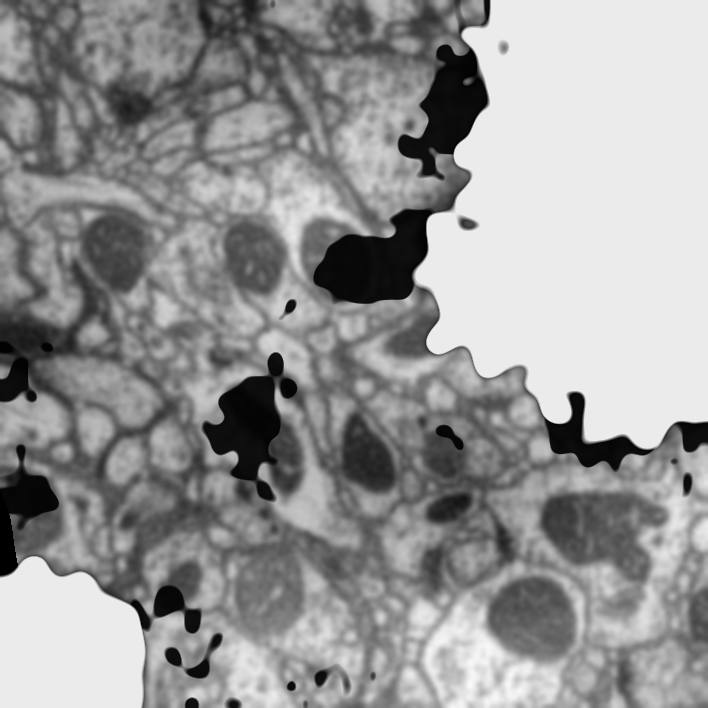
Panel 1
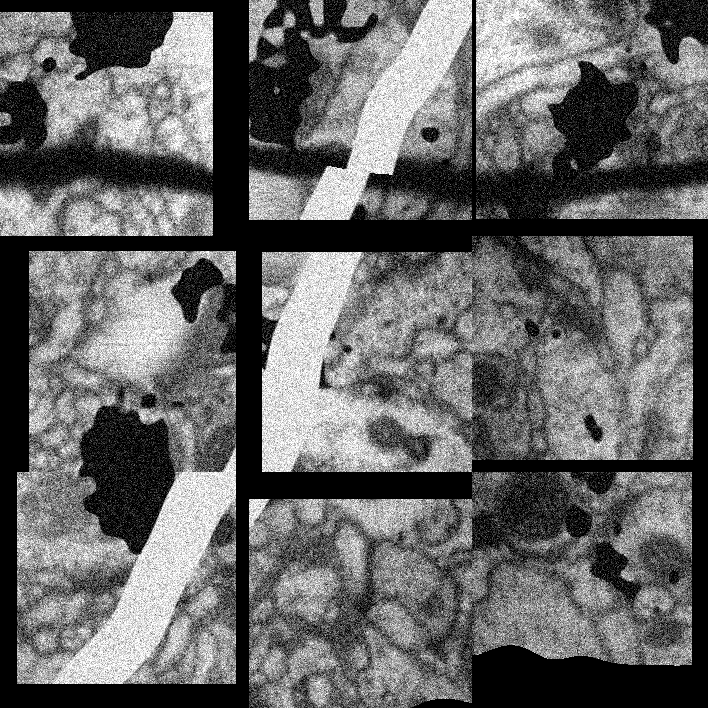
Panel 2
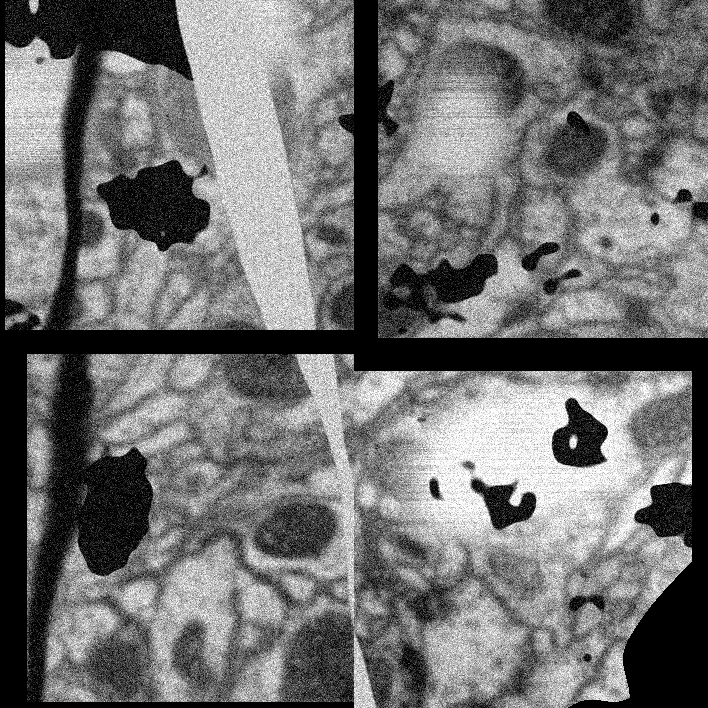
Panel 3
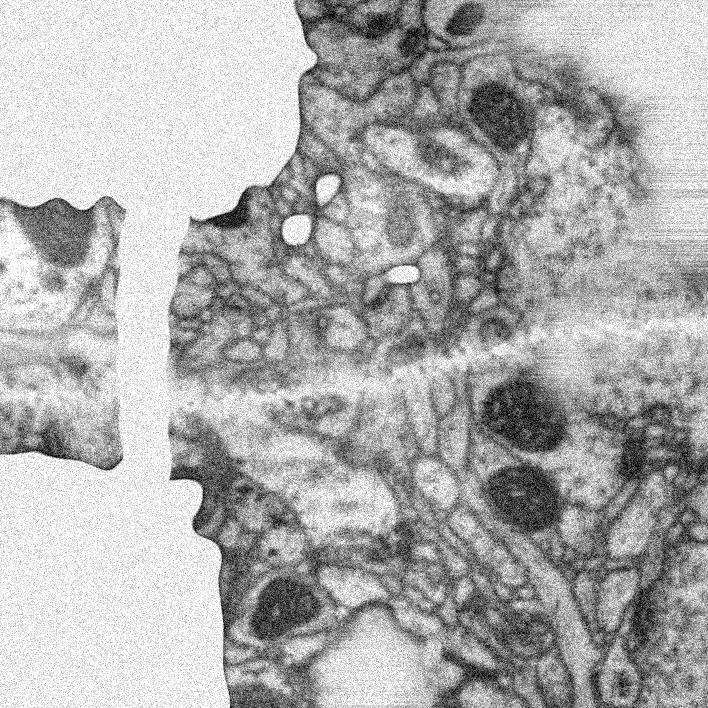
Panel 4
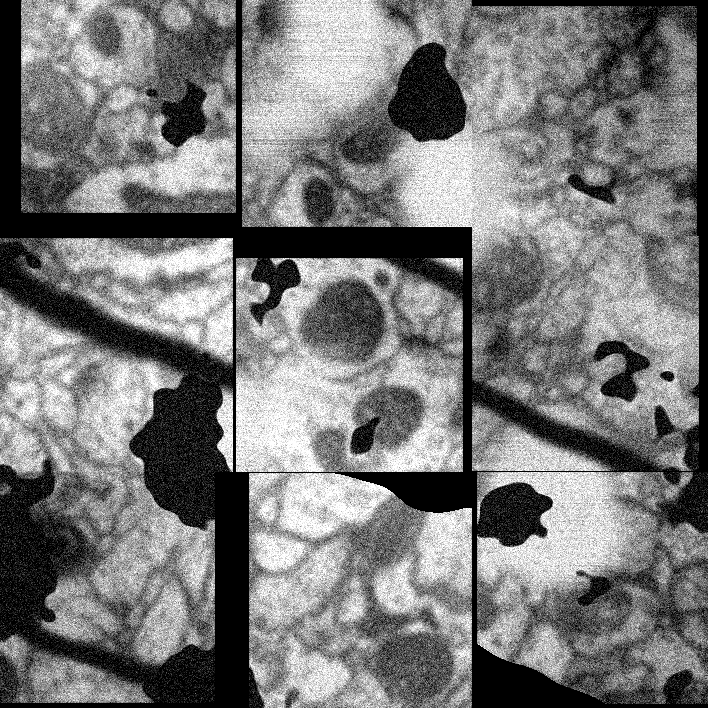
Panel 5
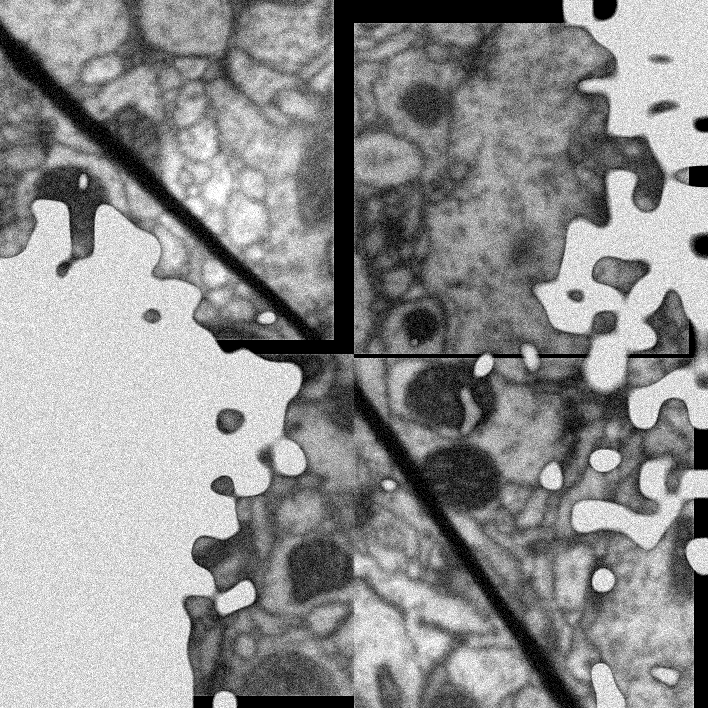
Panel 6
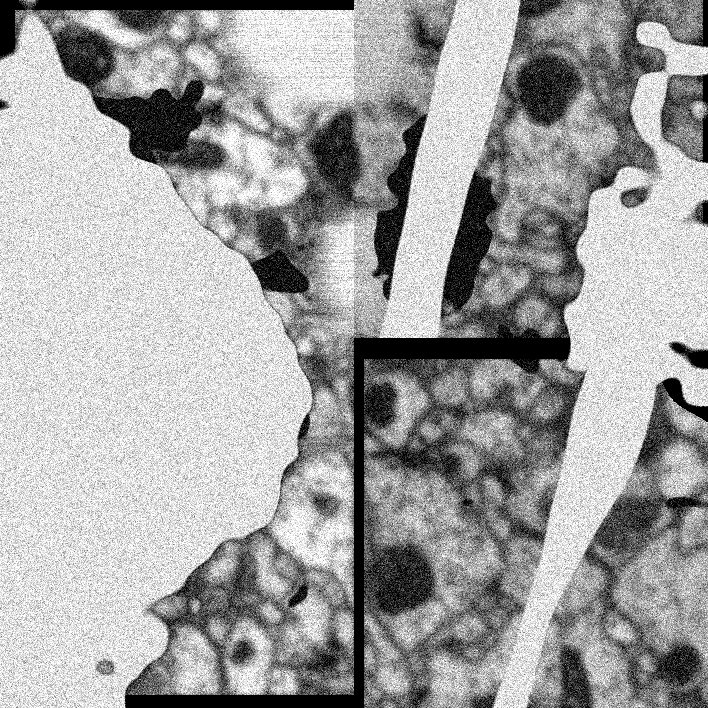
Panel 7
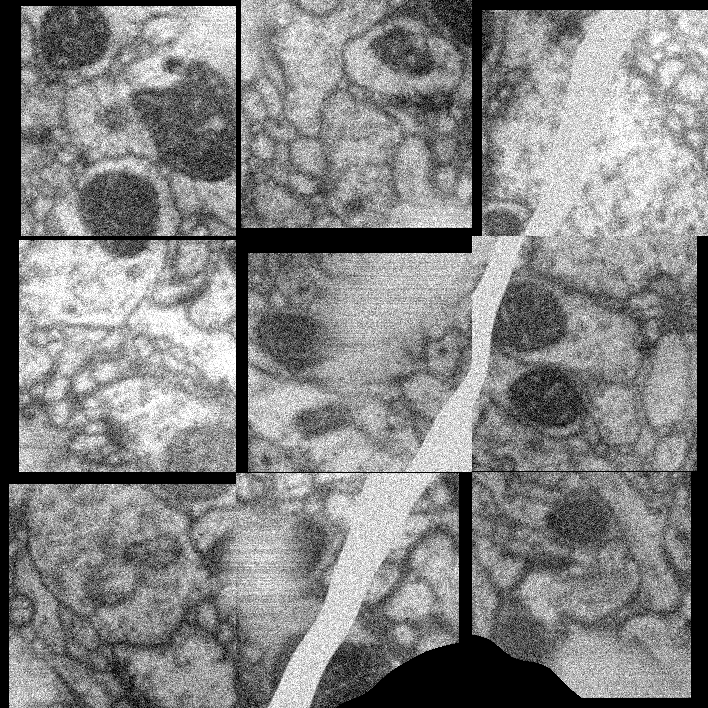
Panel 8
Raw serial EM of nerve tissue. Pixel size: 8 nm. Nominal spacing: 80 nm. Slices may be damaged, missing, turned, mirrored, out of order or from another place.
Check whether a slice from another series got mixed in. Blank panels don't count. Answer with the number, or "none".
none

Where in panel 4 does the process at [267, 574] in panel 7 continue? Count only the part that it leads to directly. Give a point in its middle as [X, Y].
[433, 283]

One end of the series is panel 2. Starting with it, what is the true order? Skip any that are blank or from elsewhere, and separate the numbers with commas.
2, 7, 5, 1, 8, 4, 6, 3

